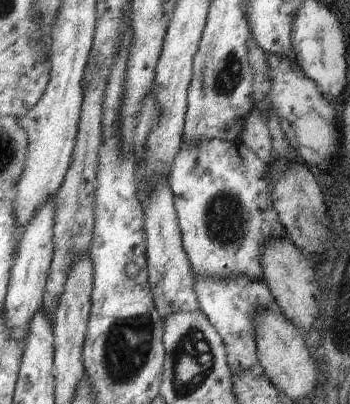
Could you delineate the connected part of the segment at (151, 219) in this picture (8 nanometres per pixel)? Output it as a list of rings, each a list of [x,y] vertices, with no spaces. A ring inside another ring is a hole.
[[[160,176],[156,180],[154,188],[150,188],[150,200],[148,200],[148,208],[145,211],[149,281],[152,298],[154,298],[158,312],[164,319],[167,316],[172,316],[172,314],[178,314],[178,312],[201,310],[195,288],[196,273],[183,245],[174,191],[170,188],[170,181],[166,176]]]

